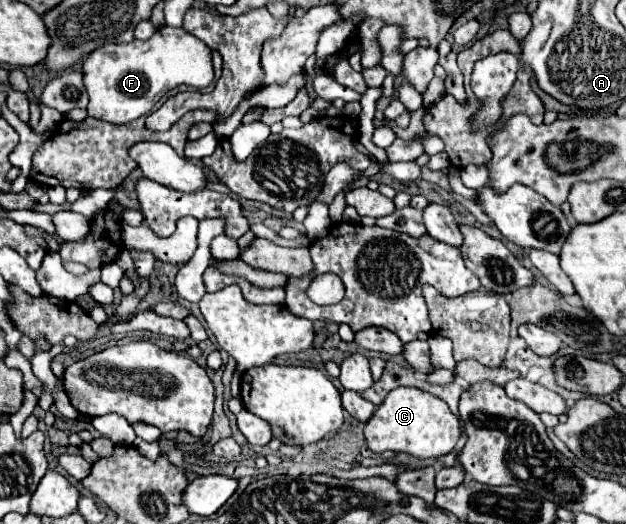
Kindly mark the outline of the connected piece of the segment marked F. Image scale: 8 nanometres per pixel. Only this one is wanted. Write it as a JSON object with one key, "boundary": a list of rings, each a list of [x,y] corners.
{"boundary":[[[164,25],[146,41],[134,39],[124,45],[106,43],[98,47],[82,63],[82,79],[90,97],[88,115],[122,125],[148,115],[156,103],[178,85],[208,87],[214,79],[212,51],[182,27]]]}

